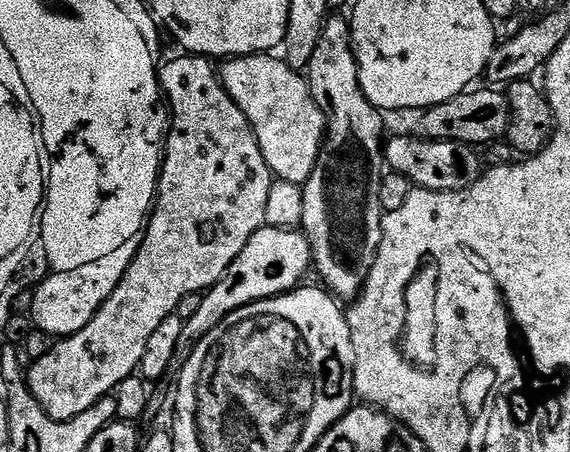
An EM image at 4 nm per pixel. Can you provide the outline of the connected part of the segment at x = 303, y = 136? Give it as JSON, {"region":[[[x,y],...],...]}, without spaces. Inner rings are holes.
{"region":[[[272,53],[237,55],[219,68],[226,93],[246,113],[256,134],[262,157],[281,183],[303,185],[310,177],[324,144],[326,124],[322,109],[314,101],[308,80]]]}

